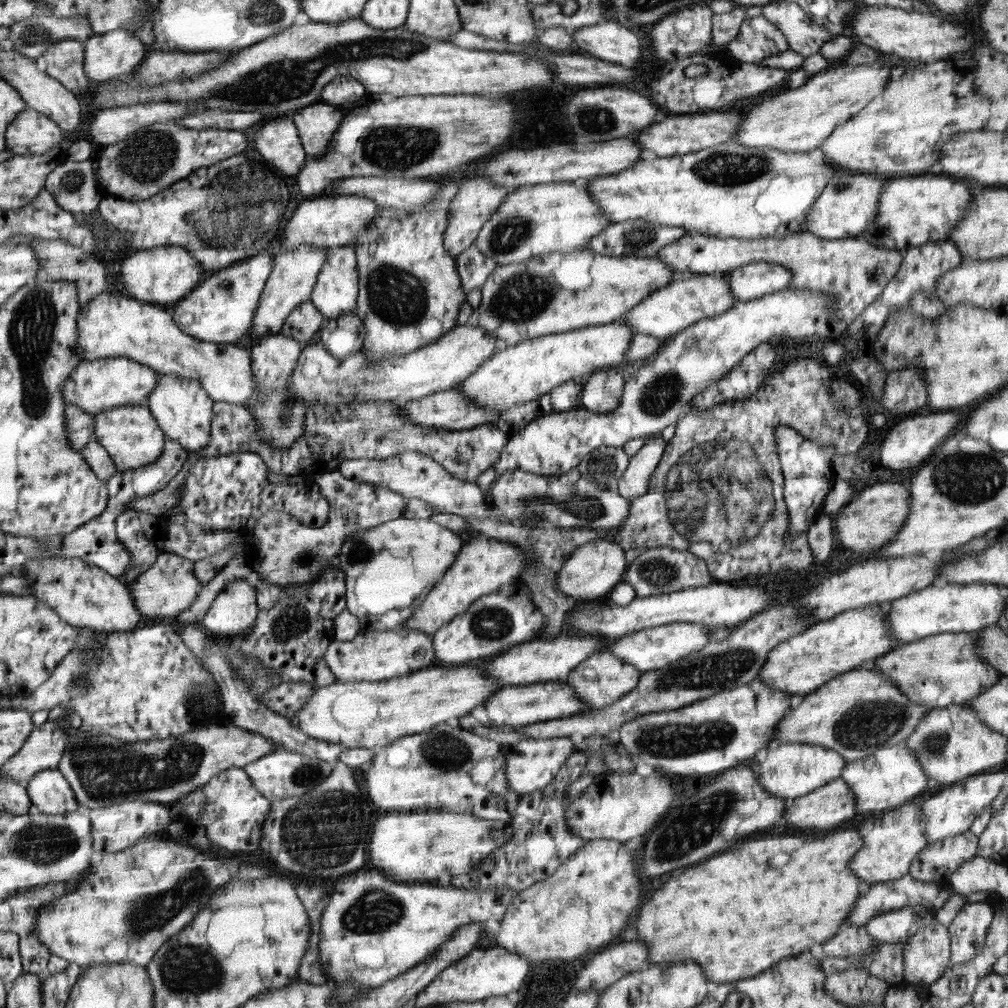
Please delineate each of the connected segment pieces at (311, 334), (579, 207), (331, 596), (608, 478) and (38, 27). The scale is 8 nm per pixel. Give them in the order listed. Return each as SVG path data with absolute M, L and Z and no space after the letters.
M307 301L292 311L286 325L281 330L281 334L294 338L298 342L311 344L317 340L325 321L326 319L316 309L315 304Z
M586 180L518 187L510 191L474 242L498 265L518 264L548 253L571 253L586 248L589 240L609 226L599 204L591 197Z
M337 563L327 572L302 587L282 589L282 597L270 611L259 611L255 626L240 637L239 648L267 666L271 672L283 674L288 681L304 681L316 688L335 682L335 674L327 667L325 653L334 640L333 620L346 609L347 578Z
M604 446L594 449L580 461L579 473L595 482L602 490L616 491L618 479L629 465L629 456L622 447Z
M54 14L31 16L13 22L9 26L8 40L13 43L13 50L23 54L26 58L38 58L42 56L45 51L56 42L61 40L77 40L78 42L85 42L92 35L91 22L87 16L77 14L73 18L60 18Z

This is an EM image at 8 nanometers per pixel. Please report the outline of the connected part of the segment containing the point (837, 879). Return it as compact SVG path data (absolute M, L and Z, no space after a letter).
M841 827L832 832L836 834L824 838L784 834L760 842L746 842L732 852L690 866L670 878L638 914L638 940L644 940L650 952L646 967L694 960L704 968L711 985L725 985L768 972L786 956L810 952L814 944L828 940L844 925L865 886L848 866L854 854L864 846L863 830Z

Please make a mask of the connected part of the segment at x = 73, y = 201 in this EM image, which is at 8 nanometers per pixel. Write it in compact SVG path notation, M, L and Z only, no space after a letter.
M65 158L58 160L56 168L47 174L45 187L56 202L72 214L94 212L100 204L92 159L84 162L72 162Z

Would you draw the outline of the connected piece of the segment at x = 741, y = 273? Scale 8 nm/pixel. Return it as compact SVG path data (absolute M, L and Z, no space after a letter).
M759 262L734 269L728 274L735 302L757 300L786 289L792 271L780 263Z

